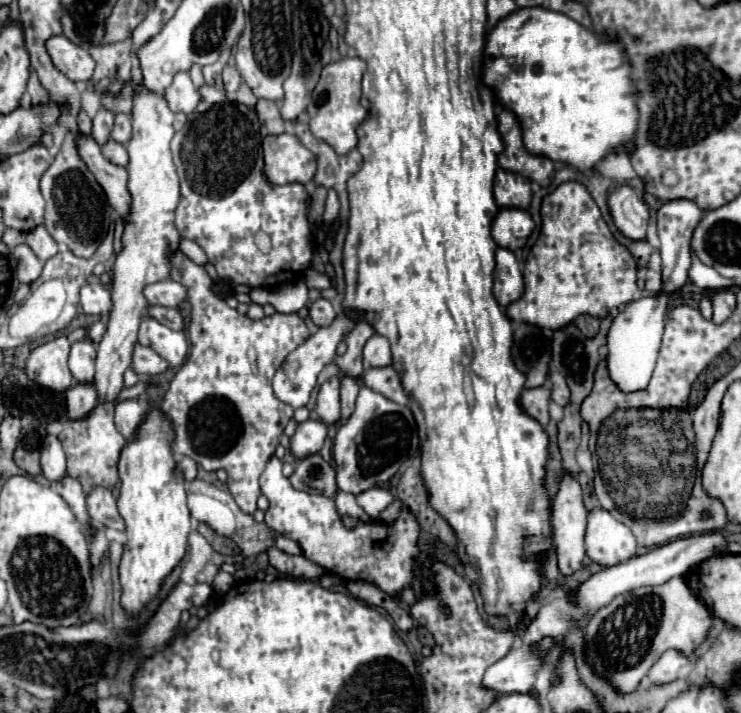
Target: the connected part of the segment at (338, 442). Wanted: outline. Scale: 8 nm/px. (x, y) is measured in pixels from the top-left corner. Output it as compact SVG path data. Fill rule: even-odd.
M362 387L356 399L356 411L338 429L334 439L338 489L358 495L376 483L384 483L414 451L418 451L418 429L412 411L406 405L398 405L384 395Z

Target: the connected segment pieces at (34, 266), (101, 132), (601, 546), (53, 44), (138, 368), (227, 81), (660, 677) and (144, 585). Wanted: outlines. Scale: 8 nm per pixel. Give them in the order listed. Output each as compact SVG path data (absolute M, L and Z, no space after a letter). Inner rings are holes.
M16 245L12 249L12 255L14 255L14 259L18 259L16 275L18 275L20 283L30 285L32 281L36 281L40 277L42 263L40 263L40 259L34 255L34 251L28 245Z
M100 109L96 113L96 117L92 119L92 137L96 139L96 143L104 145L110 139L110 129L114 125L114 113L108 109Z
M602 507L590 511L586 529L586 555L590 561L600 563L602 567L612 567L632 559L636 551L636 537L624 523L616 521Z
M56 35L48 39L48 55L60 73L64 73L70 81L88 81L94 73L94 59L84 47L74 45L64 35Z
M136 343L136 349L132 353L132 369L138 375L150 375L150 377L154 377L154 375L162 373L166 367L168 367L168 363L162 357L158 357L152 349Z
M226 67L224 69L224 87L226 87L226 91L236 91L240 87L240 83L242 83L242 77L240 77L238 69L236 67Z
M666 651L656 665L648 671L648 681L650 685L666 685L670 681L676 681L676 671L688 663L688 657L676 651Z
M150 407L136 435L124 445L118 461L120 497L118 511L126 521L128 543L120 561L122 607L128 613L140 609L160 591L164 577L186 553L190 533L190 511L186 505L186 481L172 453L174 427L164 411Z

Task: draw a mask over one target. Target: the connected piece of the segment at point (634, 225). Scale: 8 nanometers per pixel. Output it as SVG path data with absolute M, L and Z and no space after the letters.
M628 185L616 187L610 197L608 205L614 217L616 227L630 239L644 239L646 227L650 219L650 209L646 201Z

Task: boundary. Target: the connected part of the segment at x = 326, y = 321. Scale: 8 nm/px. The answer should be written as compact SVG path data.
M318 299L314 303L310 303L310 319L318 325L318 327L324 327L324 325L330 325L334 319L336 319L336 309L334 305L328 301L328 299Z

